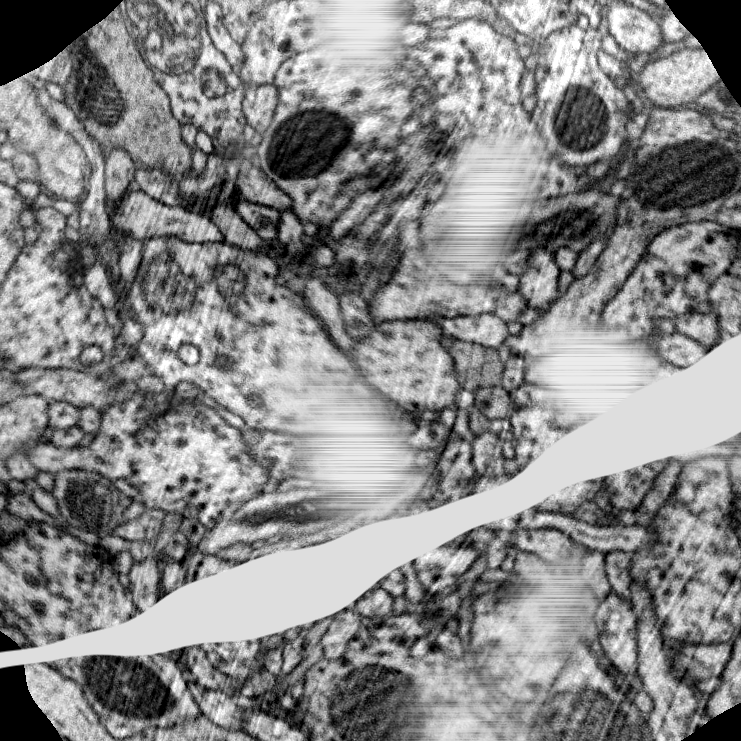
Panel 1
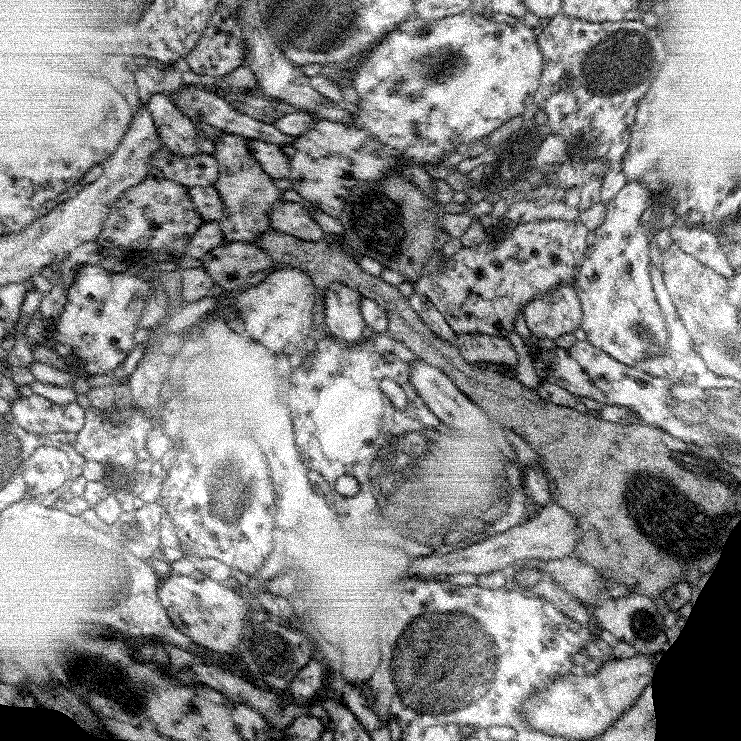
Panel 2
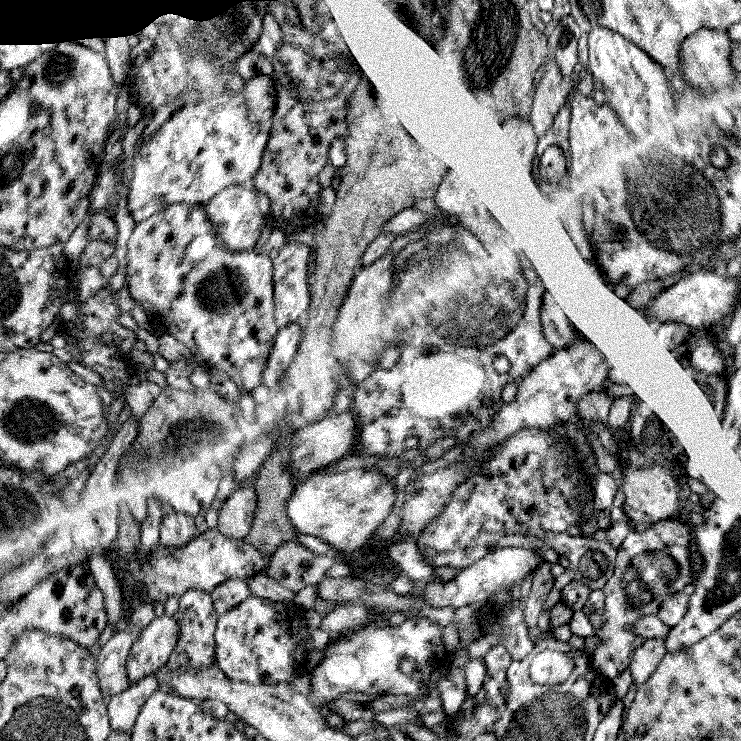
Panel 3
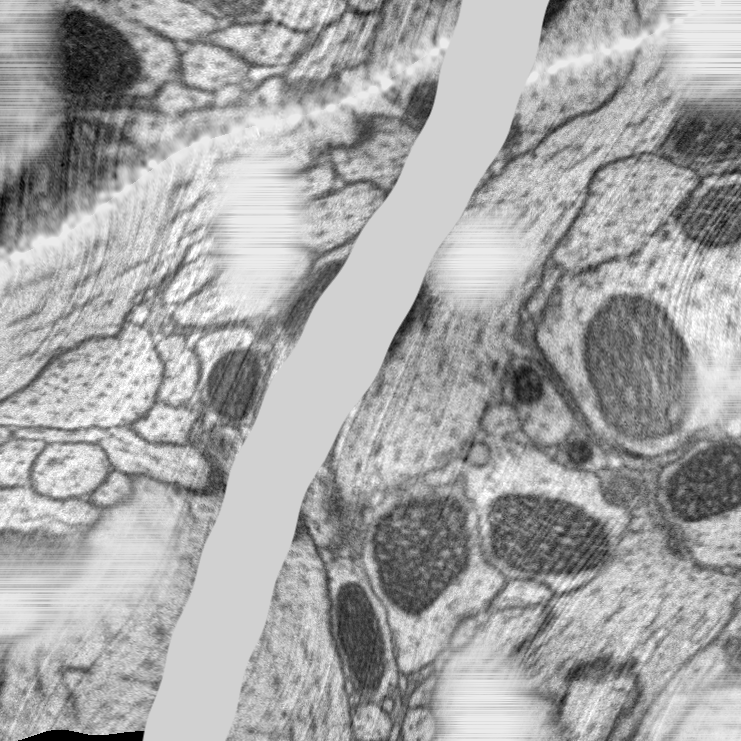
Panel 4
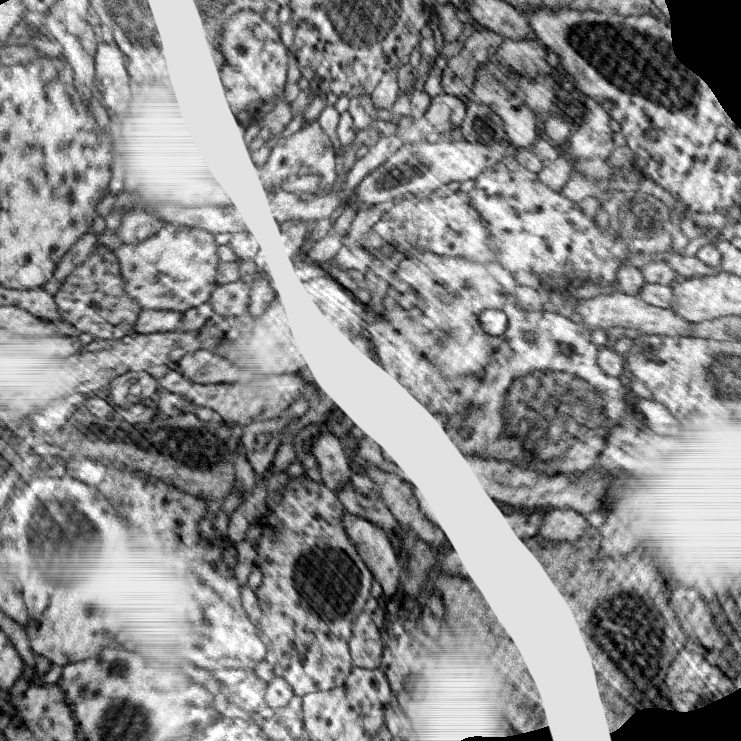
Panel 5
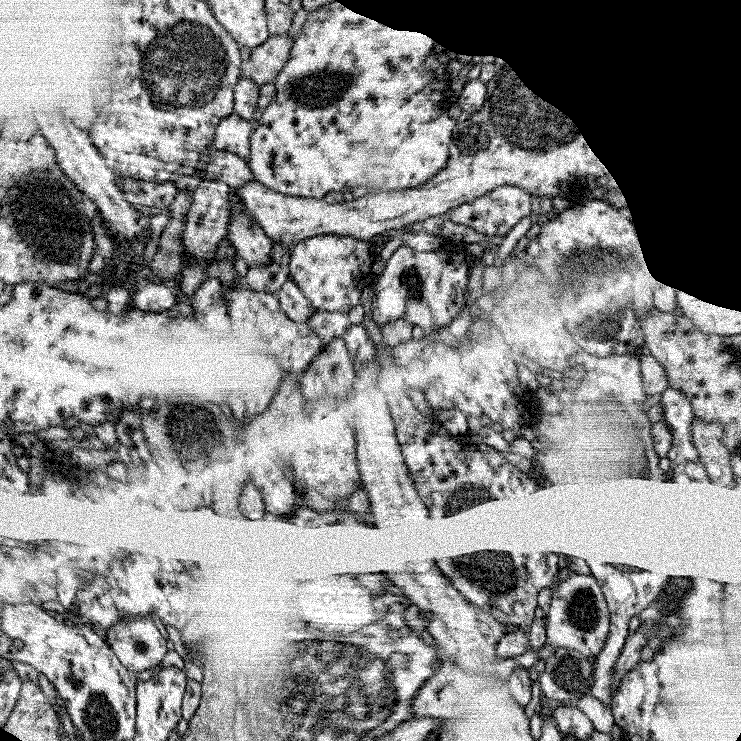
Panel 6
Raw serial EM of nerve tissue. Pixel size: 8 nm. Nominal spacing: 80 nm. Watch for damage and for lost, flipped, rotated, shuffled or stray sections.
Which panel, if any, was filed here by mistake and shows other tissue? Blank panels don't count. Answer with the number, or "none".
4

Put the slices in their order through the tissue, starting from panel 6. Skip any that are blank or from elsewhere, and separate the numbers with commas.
6, 2, 3, 5, 1

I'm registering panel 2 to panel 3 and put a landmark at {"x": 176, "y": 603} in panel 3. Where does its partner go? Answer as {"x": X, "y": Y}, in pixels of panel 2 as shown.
{"x": 205, "y": 147}

